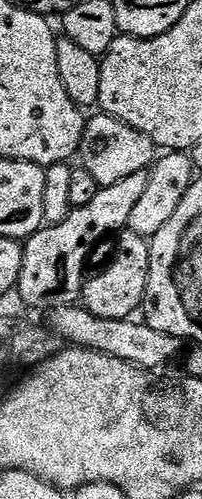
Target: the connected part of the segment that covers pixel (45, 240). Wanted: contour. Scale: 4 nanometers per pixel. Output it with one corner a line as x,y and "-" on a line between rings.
148,171
139,174
130,174
127,178
122,178
120,182
115,182
115,186
101,188
99,194
95,194
92,202
87,202
87,206
79,206
63,218
63,222
43,226
34,236
24,241
23,247
23,270
19,274
16,295
21,295
21,300
29,308
46,308
52,310
55,308
64,308
73,306
82,299
83,281
86,279
85,259
89,256
89,251
104,238
108,232
117,234
128,225
131,218
131,210
139,203
139,198
143,194
143,189
147,187

